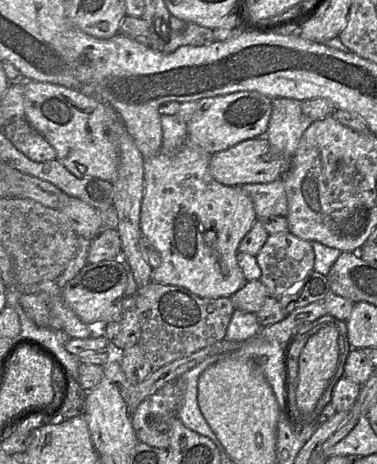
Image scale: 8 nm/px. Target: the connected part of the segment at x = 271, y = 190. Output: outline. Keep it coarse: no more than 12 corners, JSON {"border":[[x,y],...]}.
{"border":[[281,180],[239,187],[252,201],[257,218],[288,212]]}

